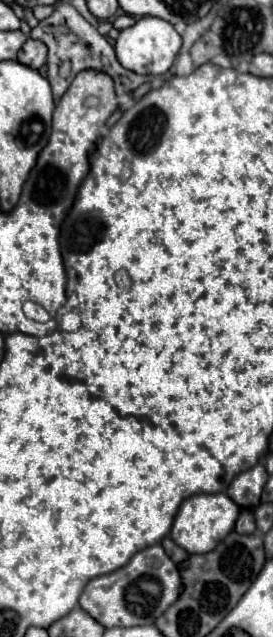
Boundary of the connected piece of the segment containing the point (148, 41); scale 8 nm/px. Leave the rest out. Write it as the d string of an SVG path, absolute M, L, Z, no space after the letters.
M145 16L137 20L135 26L121 30L115 42L115 50L121 66L125 66L127 70L133 70L135 74L157 76L157 74L165 74L171 68L177 52L181 50L181 36L169 22L155 16Z

